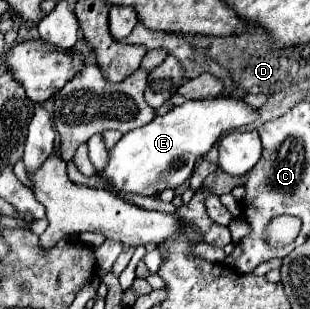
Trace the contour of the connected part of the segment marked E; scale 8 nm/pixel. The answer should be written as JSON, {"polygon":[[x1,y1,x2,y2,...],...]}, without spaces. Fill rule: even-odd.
{"polygon":[[233,97,187,101,179,107,173,107,165,115,155,117,155,121,149,125,125,133,109,149,107,165,95,175,109,183,119,197,125,193,155,197,165,189,177,189,183,185,191,177,197,159,205,157,211,145,215,145,223,133,247,125,255,119,257,111,243,101,235,101]]}

